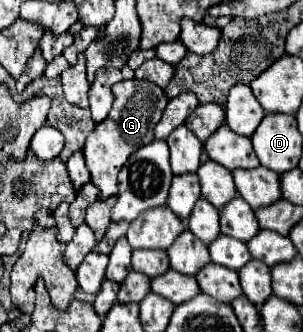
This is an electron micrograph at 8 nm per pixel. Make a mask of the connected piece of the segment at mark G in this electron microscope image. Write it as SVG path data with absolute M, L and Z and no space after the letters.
M123 80L113 86L115 102L109 112L109 116L95 126L95 130L89 134L83 154L87 160L87 168L91 172L91 182L99 188L99 198L105 200L113 194L117 194L117 174L123 166L123 162L141 146L151 144L155 140L153 128L161 120L161 114L169 102L165 92L155 86L149 80Z

